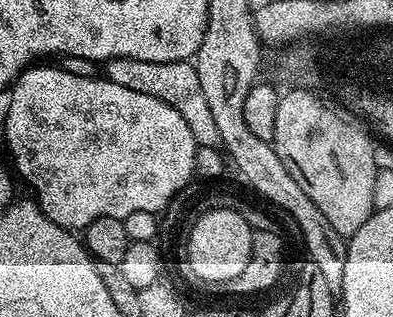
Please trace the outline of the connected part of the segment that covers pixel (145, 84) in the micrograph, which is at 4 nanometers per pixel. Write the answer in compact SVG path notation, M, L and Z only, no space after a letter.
M118 57L106 62L105 69L108 81L118 83L120 87L129 87L129 91L141 91L141 95L153 95L153 99L161 99L161 103L169 103L169 107L185 119L189 131L193 131L196 146L219 145L217 123L213 123L209 103L205 103L205 94L201 91L201 82L197 80L197 71L191 61L149 63L145 59Z

